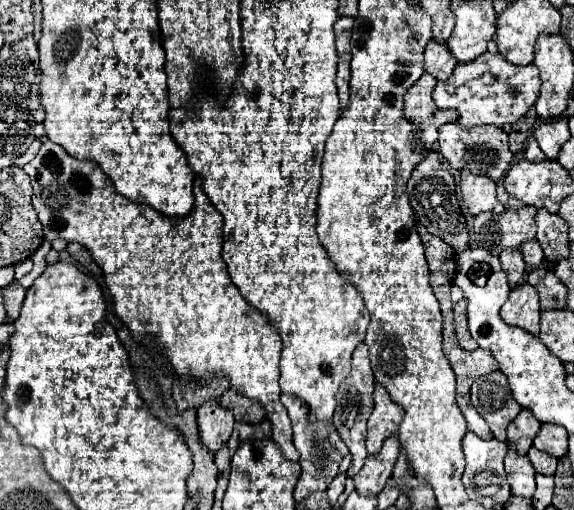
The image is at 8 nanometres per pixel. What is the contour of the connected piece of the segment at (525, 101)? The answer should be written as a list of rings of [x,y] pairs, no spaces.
[[[488,42],[488,50],[480,54],[480,58],[458,64],[452,76],[446,82],[438,82],[432,98],[438,108],[454,108],[460,112],[458,124],[464,128],[492,124],[504,128],[508,124],[516,124],[526,112],[534,106],[540,96],[540,76],[534,64],[530,66],[516,66],[504,60],[496,48],[496,42]]]

